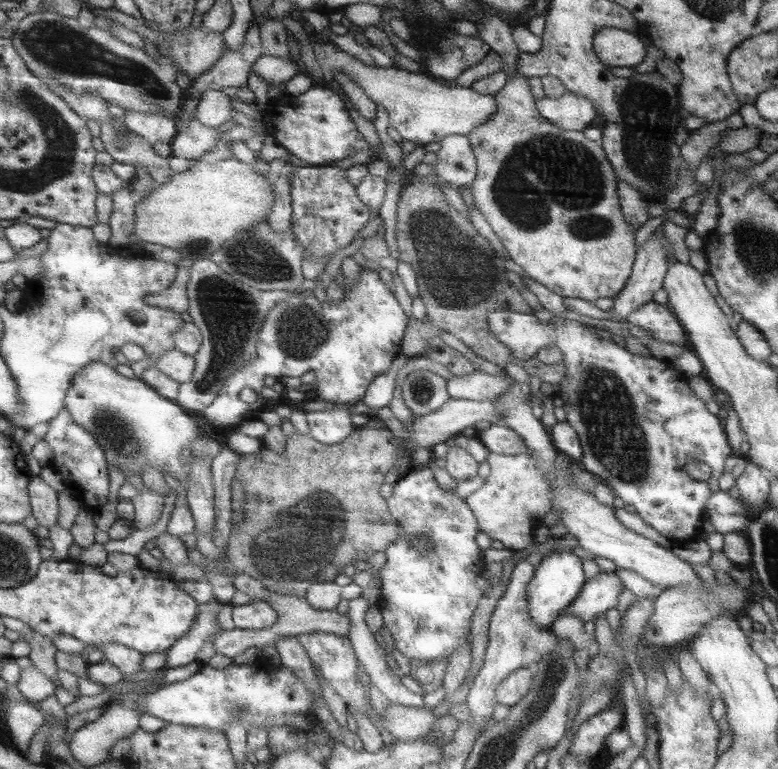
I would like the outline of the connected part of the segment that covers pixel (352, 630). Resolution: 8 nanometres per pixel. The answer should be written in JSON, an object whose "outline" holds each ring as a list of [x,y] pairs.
{"outline":[[[353,598],[348,600],[348,612],[347,620],[349,620],[349,635],[348,640],[350,641],[354,656],[356,657],[357,663],[363,667],[367,678],[369,679],[370,686],[374,686],[389,702],[390,704],[399,704],[401,706],[410,707],[424,707],[422,696],[409,691],[400,681],[400,675],[396,670],[391,670],[385,662],[385,654],[380,649],[379,644],[375,642],[374,634],[371,634],[369,628],[365,625],[364,615],[369,608],[367,600],[365,598]]]}

